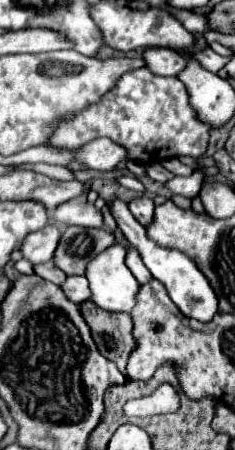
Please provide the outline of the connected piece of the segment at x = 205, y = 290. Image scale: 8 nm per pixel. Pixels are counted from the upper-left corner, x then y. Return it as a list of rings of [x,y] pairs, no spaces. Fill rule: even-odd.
[[[113,200],[111,212],[117,220],[117,226],[121,228],[121,232],[125,234],[127,242],[141,254],[143,264],[147,266],[147,270],[151,272],[153,278],[157,278],[165,288],[169,298],[175,302],[175,306],[181,310],[183,316],[199,320],[199,322],[211,322],[215,314],[219,314],[219,300],[211,288],[211,284],[207,282],[205,274],[201,274],[201,270],[195,266],[195,262],[191,262],[191,258],[187,258],[183,252],[179,250],[169,250],[163,246],[157,246],[153,240],[147,238],[145,228],[133,218],[133,214],[129,212],[127,204],[121,200]]]

